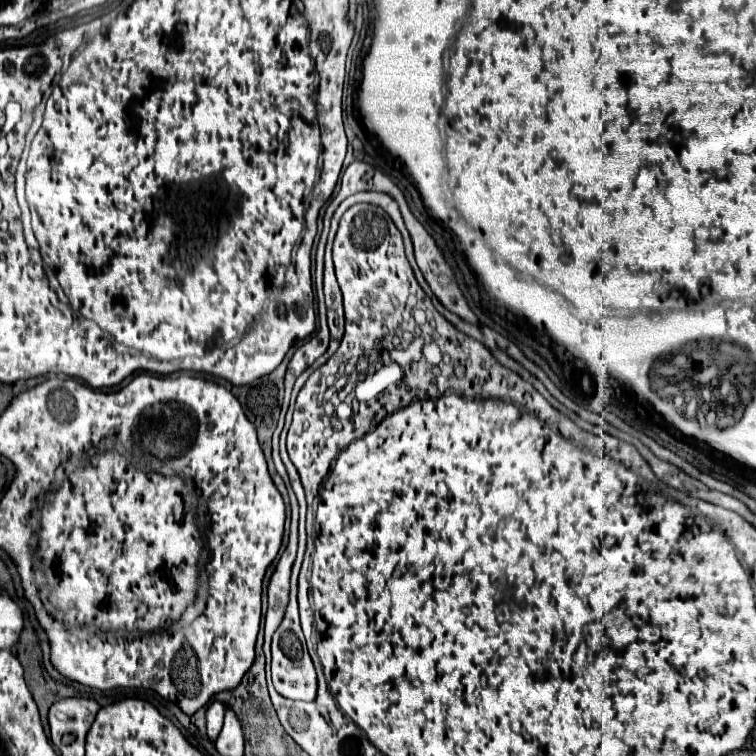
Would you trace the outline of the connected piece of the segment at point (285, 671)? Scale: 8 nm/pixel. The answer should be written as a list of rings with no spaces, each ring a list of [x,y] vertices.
[[[295,594],[291,598],[291,602],[287,604],[283,622],[279,624],[279,628],[273,634],[271,654],[273,654],[271,672],[273,672],[273,686],[275,686],[275,690],[281,696],[285,696],[285,698],[311,702],[315,698],[315,692],[317,692],[317,676],[315,676],[315,668],[313,668],[313,662],[311,662],[307,646],[305,646],[305,638],[303,638],[301,626],[299,626],[299,614],[297,614]]]

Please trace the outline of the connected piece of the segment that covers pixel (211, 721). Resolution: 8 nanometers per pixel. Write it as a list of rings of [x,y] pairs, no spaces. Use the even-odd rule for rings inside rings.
[[[213,700],[207,706],[207,734],[211,740],[217,738],[221,726],[223,726],[223,714],[225,714],[225,706],[219,700]]]

